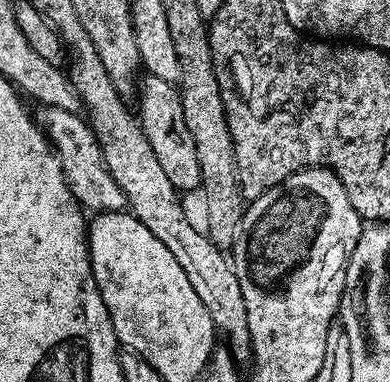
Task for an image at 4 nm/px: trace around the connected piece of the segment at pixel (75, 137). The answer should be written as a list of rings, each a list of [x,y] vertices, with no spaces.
[[[41,106],[38,111],[35,114],[37,124],[45,131],[46,138],[57,151],[57,159],[63,168],[65,186],[71,188],[77,203],[93,214],[125,210],[127,203],[123,188],[115,184],[115,176],[111,176],[103,160],[101,146],[97,143],[97,137],[93,135],[88,121],[81,114],[72,114],[54,106]]]

